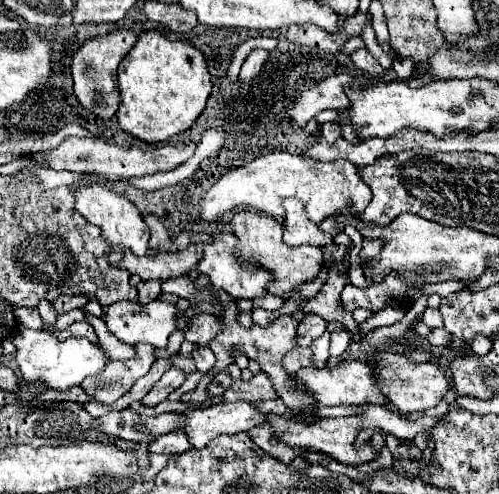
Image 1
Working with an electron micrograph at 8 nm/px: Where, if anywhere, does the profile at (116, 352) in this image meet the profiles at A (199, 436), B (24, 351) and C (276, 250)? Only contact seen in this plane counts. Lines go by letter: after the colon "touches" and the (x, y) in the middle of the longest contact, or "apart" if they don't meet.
A: apart
B: touches (104, 351)
C: apart

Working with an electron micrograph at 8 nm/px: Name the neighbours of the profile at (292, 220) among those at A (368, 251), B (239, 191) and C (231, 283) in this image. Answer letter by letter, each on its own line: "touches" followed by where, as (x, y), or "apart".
A: apart
B: touches (303, 207)
C: apart

